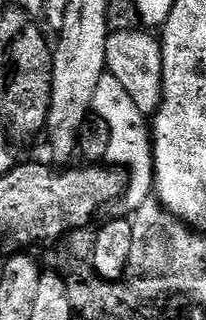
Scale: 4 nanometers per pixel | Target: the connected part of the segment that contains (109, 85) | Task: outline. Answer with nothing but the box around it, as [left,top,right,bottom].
[91,75,155,215]

